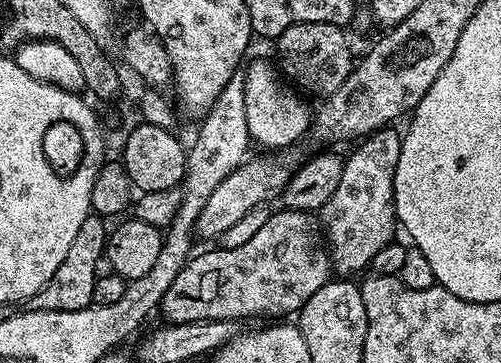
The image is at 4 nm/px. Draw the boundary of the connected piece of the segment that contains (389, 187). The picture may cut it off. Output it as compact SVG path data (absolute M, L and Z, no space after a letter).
M395 128L374 130L358 143L359 146L350 155L346 155L341 181L337 184L337 192L329 196L329 204L325 204L321 211L322 229L325 231L326 241L329 243L329 253L334 273L339 276L355 276L358 270L367 270L373 256L385 248L385 244L396 241L397 219L395 217L395 173L397 160L401 156L403 134Z

